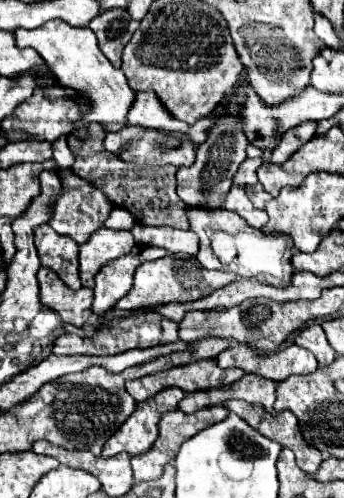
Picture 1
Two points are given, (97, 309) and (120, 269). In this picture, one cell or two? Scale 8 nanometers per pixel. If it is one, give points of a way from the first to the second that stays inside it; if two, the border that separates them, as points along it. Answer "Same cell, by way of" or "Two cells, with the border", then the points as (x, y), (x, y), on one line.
Same cell, by way of (102, 303)

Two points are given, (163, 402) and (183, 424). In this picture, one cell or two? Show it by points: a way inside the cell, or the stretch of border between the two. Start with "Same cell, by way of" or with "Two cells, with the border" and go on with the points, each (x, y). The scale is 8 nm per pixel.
Two cells, with the border (131, 457), (148, 453), (159, 435), (159, 422), (162, 415), (179, 410)

